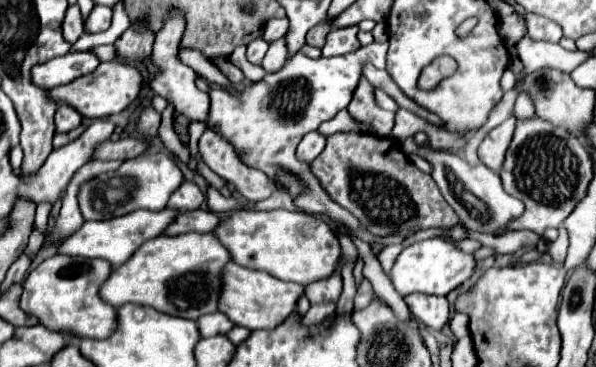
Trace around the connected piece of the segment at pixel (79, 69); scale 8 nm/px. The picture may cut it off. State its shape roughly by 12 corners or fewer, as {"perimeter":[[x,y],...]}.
{"perimeter":[[69,52],[37,64],[31,78],[51,90],[99,66],[93,52]]}

